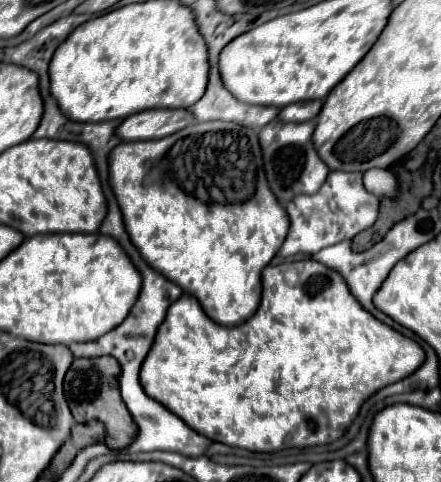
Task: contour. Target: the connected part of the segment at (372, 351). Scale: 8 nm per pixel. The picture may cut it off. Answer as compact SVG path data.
M306 259L306 261L296 261L296 263L280 263L280 265L268 265L262 271L262 283L264 283L264 291L262 291L262 303L258 307L258 311L244 323L236 325L236 327L222 327L218 323L214 323L212 319L208 319L200 307L200 303L196 301L196 297L192 295L182 295L178 301L172 303L172 307L166 313L164 323L158 327L156 339L142 363L140 369L140 383L144 387L144 393L150 395L152 399L160 401L170 413L174 413L176 417L180 417L188 427L192 427L194 431L206 435L208 439L216 441L216 443L224 443L230 447L242 447L248 451L280 451L280 449L288 449L288 447L312 447L312 445L326 445L336 441L338 437L344 435L346 427L350 425L350 421L356 417L360 405L378 389L396 383L404 377L408 377L416 367L420 367L420 363L424 361L424 351L418 343L414 343L412 339L404 337L402 333L394 331L392 327L380 323L376 317L372 317L348 291L344 279L328 269L326 265Z

